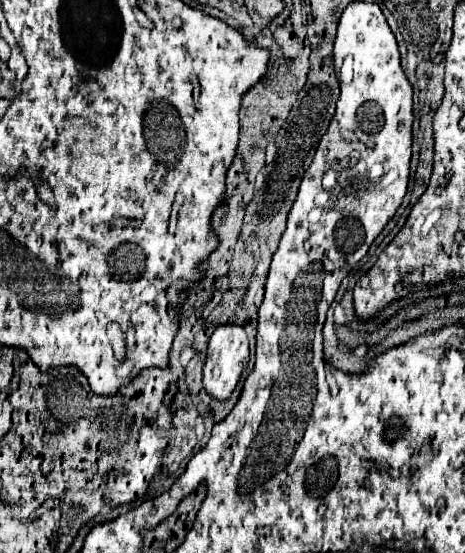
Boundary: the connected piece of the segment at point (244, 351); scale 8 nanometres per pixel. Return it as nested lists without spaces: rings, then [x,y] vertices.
[[[221,325],[213,331],[207,363],[203,367],[203,385],[207,393],[225,401],[235,391],[241,373],[249,363],[247,333],[239,325]]]

